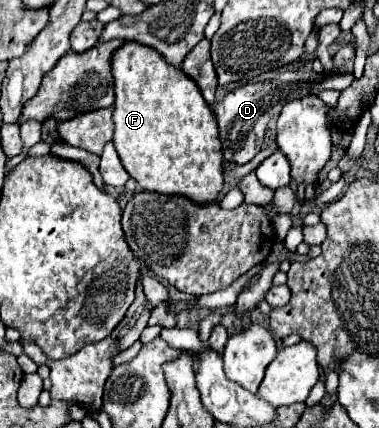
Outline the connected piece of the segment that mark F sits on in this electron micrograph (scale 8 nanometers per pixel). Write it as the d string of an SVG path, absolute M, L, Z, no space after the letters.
M126 40L112 56L112 76L114 76L114 92L116 92L116 102L114 102L114 146L116 146L116 152L126 168L126 172L144 188L144 190L150 190L150 192L158 192L158 194L182 194L182 196L188 196L190 200L196 200L196 204L208 204L208 202L214 202L222 190L222 146L220 146L220 140L218 140L218 124L216 124L216 118L212 116L212 110L210 106L206 104L206 100L200 96L200 90L198 86L192 82L190 76L186 76L180 68L168 64L164 60L164 56L160 52L156 52L154 48L150 46L144 46L136 40Z

